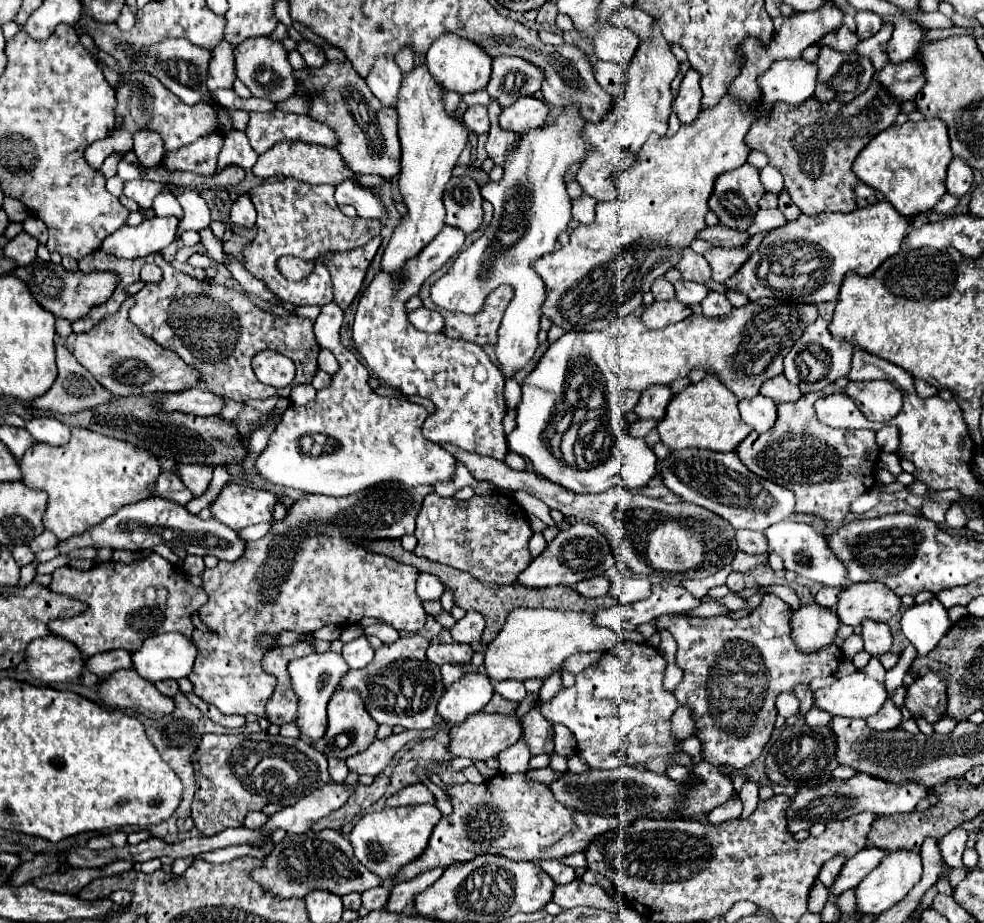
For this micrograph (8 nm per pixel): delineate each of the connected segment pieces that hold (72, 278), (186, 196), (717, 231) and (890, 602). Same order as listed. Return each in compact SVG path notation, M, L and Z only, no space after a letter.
M39 258L35 262L31 262L29 266L15 268L13 276L21 278L29 286L31 294L45 310L49 310L57 318L65 318L69 322L75 322L75 320L79 320L79 316L81 318L87 316L91 312L91 308L105 304L119 284L119 276L115 272L89 272L89 274L75 272L75 274L71 274L61 264L57 266L51 262L43 262Z
M185 190L183 194L177 196L181 208L183 208L183 222L177 228L177 236L183 230L201 230L207 228L211 222L211 212L207 202L201 198L201 194L197 190Z
M715 226L715 228L705 228L703 232L699 232L699 238L709 240L713 246L721 246L721 248L743 248L749 240L747 232L731 232L729 228L723 226Z
M879 582L851 584L839 594L837 616L843 624L859 626L863 618L887 622L901 608L899 598Z

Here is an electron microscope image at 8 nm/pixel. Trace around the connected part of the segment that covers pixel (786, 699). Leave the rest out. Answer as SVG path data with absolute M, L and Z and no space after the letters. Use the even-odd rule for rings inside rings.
M783 692L777 696L777 712L783 716L783 718L789 718L793 714L799 712L799 702L795 698L795 694L791 692Z

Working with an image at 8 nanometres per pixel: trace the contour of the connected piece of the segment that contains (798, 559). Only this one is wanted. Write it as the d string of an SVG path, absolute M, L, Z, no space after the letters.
M783 520L783 522L777 522L771 528L767 528L765 536L767 536L767 544L769 544L767 552L779 554L785 562L785 568L795 572L797 576L805 576L823 586L841 586L841 588L849 586L847 572L845 572L843 564L835 558L835 554L827 546L825 536L819 534L815 528L811 528L807 524L793 522L793 520Z

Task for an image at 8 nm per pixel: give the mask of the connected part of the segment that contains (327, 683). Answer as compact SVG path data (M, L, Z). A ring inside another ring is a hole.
M329 650L325 654L315 652L305 658L291 660L287 670L291 676L291 688L299 700L299 712L297 712L295 724L301 732L301 738L305 738L309 744L313 744L313 742L321 740L327 732L327 704L329 704L329 698L333 696L333 692L337 690L339 682L349 672L349 666L345 664L341 654L335 654Z

